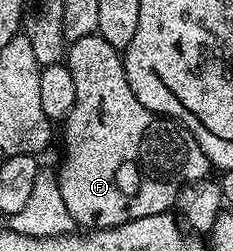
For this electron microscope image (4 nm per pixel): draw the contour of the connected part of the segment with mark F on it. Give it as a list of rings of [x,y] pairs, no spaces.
[[[98,34],[71,41],[66,52],[66,65],[74,78],[74,104],[64,126],[64,165],[58,168],[58,183],[66,210],[76,226],[84,230],[113,228],[131,220],[162,214],[179,201],[180,190],[194,180],[207,180],[210,165],[202,146],[187,128],[156,115],[130,90],[121,53]]]

